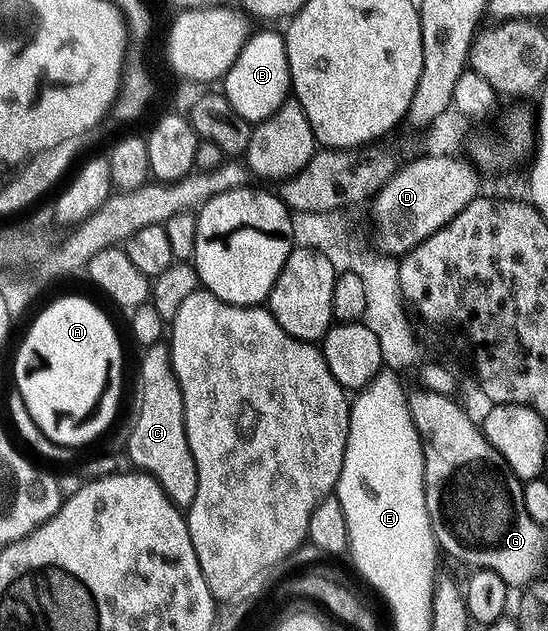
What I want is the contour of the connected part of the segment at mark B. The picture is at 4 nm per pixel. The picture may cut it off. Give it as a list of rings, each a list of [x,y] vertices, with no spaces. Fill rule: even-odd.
[[[255,32],[248,35],[237,62],[228,70],[221,81],[221,91],[227,100],[241,114],[241,118],[258,122],[269,118],[291,92],[291,71],[287,61],[287,42],[275,32]]]

